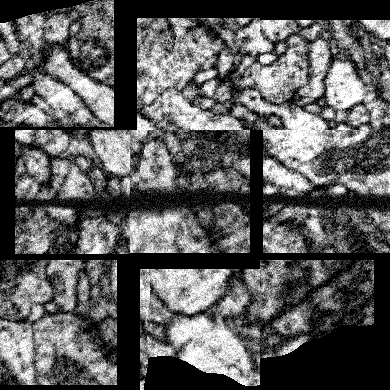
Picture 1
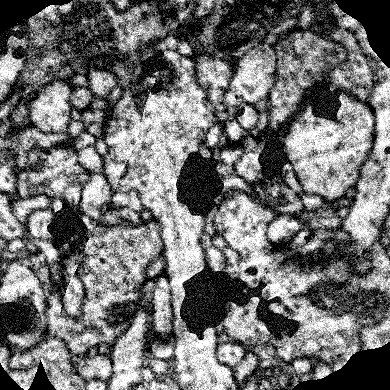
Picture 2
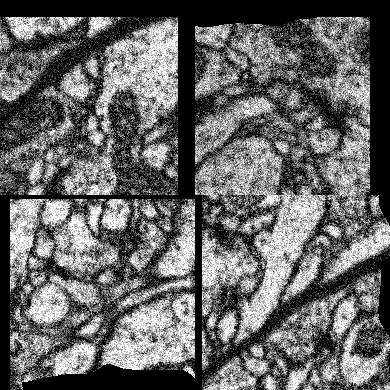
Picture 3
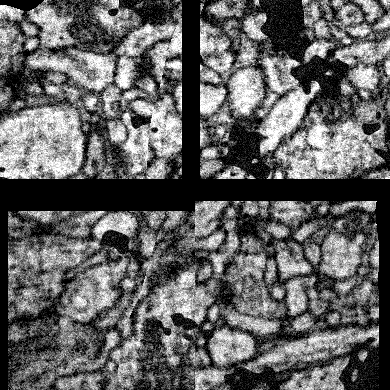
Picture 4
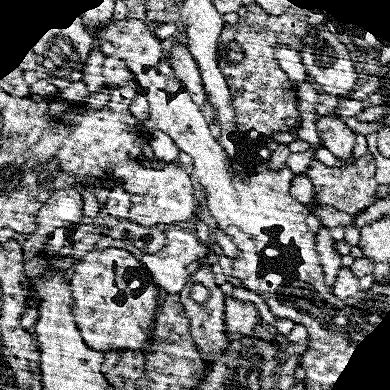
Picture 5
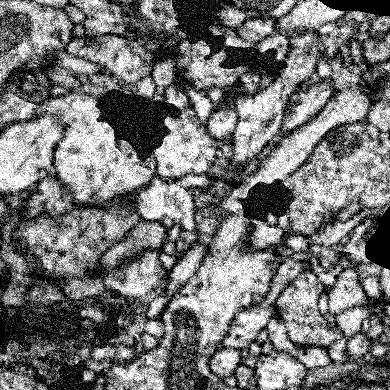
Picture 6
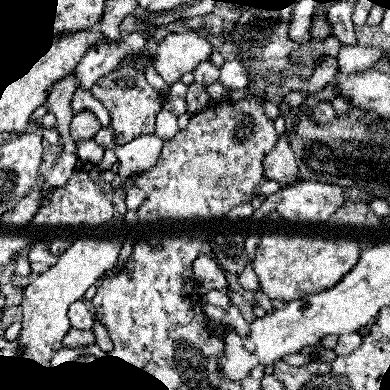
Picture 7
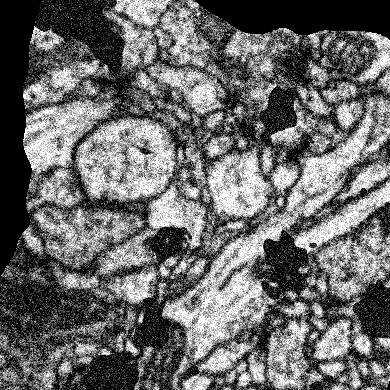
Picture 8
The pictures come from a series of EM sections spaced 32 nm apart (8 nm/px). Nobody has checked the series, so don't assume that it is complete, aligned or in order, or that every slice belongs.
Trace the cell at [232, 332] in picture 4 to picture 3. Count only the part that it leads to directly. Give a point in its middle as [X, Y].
[50, 305]

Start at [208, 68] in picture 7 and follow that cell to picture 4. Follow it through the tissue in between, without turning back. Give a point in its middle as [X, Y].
[201, 359]

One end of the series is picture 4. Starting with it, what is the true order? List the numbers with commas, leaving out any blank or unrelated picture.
4, 1, 6, 8, 5, 3, 2, 7

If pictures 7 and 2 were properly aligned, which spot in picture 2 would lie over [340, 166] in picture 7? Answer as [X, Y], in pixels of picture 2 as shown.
[248, 26]

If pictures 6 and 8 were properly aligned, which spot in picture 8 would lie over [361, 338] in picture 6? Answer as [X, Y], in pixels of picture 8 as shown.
[338, 389]

